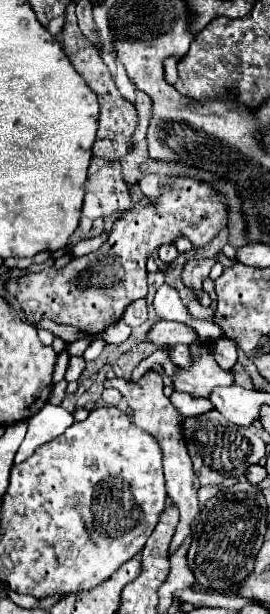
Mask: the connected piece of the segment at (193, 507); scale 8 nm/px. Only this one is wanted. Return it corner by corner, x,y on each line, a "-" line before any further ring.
147,370
137,382
123,382
123,380
107,380
105,382
107,388
117,388
121,390
121,394
125,396
127,404
133,410
133,420
135,424
139,424
139,428
153,432
153,436
159,440
161,448
163,448
163,470
165,470
165,480
167,480
167,496
169,496
169,504
179,506
181,518
177,524
177,532
173,536
173,544
171,544
171,552
175,552
179,548
179,544
183,544
183,540
191,534
191,522
193,518
199,514
199,502
197,502
197,490
199,490
199,480
193,472
193,462
189,458
187,452
187,444
185,444
185,436
183,436
183,416
181,412
171,404
169,396
165,396
163,392
163,378
161,374

